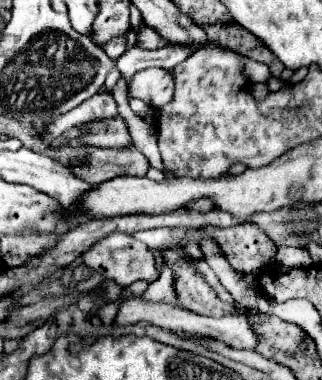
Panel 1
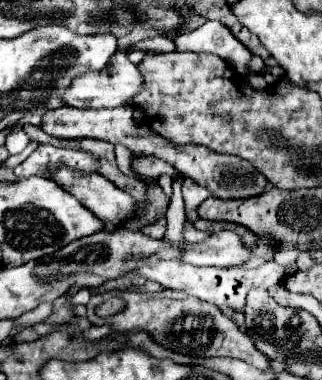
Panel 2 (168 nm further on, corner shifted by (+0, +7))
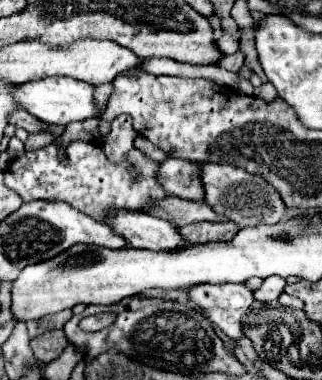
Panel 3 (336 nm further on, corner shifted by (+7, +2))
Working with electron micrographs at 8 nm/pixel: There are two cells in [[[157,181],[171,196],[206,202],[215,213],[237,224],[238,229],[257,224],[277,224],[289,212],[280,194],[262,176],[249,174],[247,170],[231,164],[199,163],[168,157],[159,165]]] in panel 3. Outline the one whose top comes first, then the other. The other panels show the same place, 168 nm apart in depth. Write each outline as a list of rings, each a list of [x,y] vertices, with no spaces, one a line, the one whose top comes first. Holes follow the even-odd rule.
[[[168,157],[159,165],[157,181],[165,192],[184,200],[204,201],[201,180],[202,163],[183,158]]]
[[[202,163],[201,180],[204,186],[204,202],[228,221],[243,229],[257,224],[273,225],[288,215],[289,209],[280,194],[262,176],[249,174],[231,164]]]

